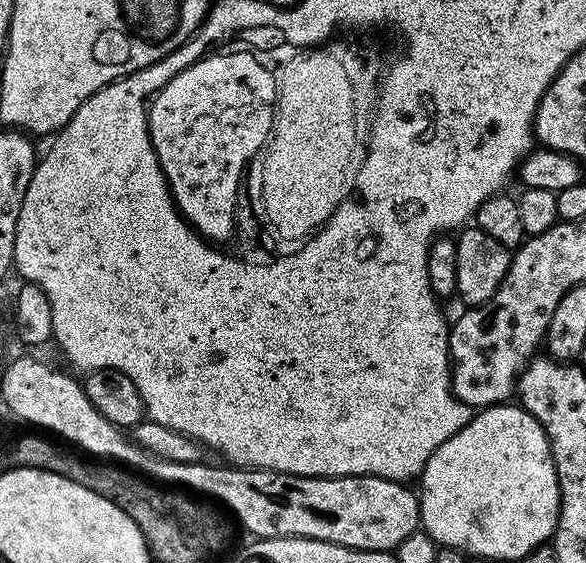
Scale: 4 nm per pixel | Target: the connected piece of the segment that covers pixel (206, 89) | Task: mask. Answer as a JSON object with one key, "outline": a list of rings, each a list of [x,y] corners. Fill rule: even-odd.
{"outline":[[[250,51],[215,55],[219,54],[208,54],[199,60],[199,68],[191,64],[181,70],[177,78],[155,93],[147,109],[147,125],[149,133],[154,133],[158,161],[167,173],[171,197],[180,215],[196,231],[221,238],[230,231],[231,203],[239,168],[243,168],[243,160],[259,148],[259,140],[267,133],[267,120],[271,120],[271,84],[277,76],[269,72],[264,61],[253,58]]]}

